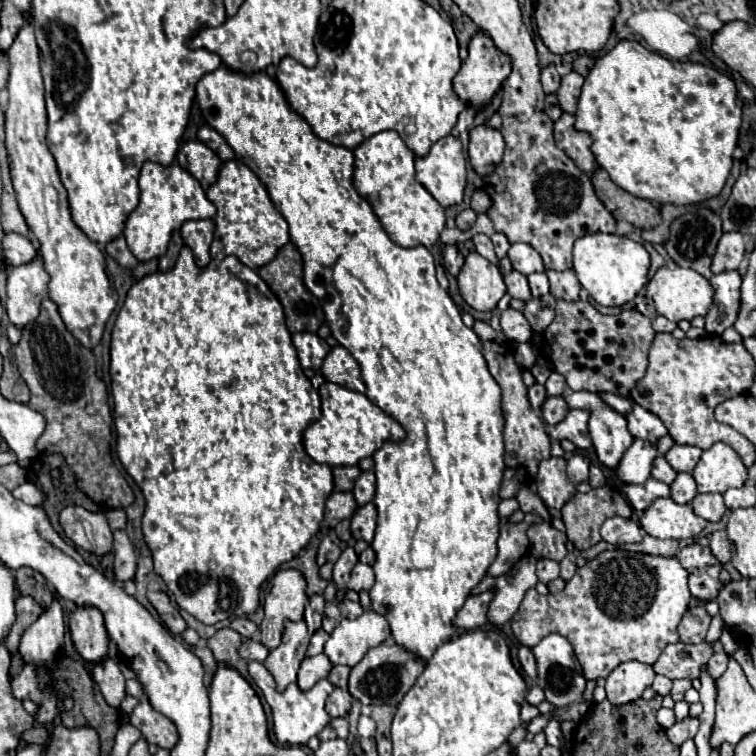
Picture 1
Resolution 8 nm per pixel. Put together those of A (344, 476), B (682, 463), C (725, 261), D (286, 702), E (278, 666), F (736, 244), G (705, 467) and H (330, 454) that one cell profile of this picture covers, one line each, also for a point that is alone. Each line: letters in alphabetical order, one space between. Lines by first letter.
A
B
C F
D
E
G
H

